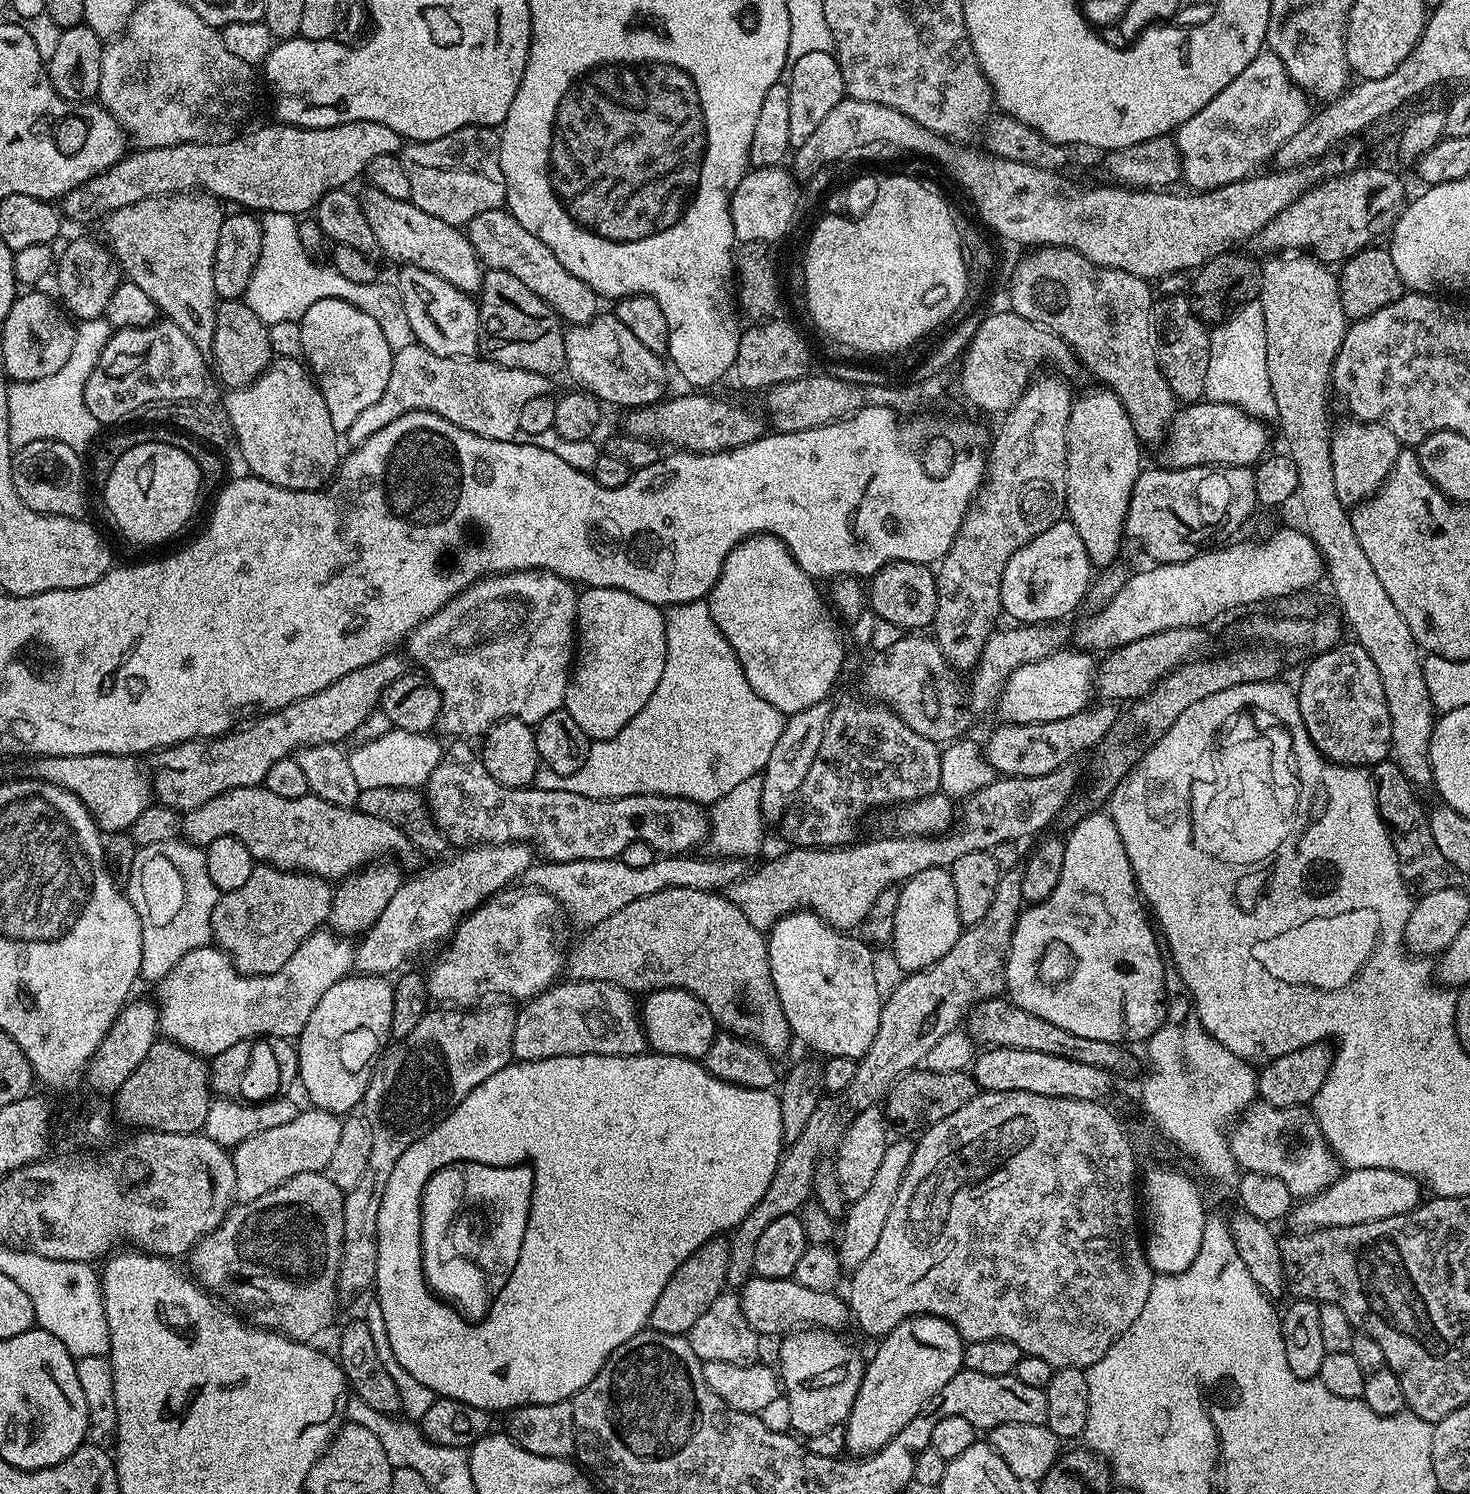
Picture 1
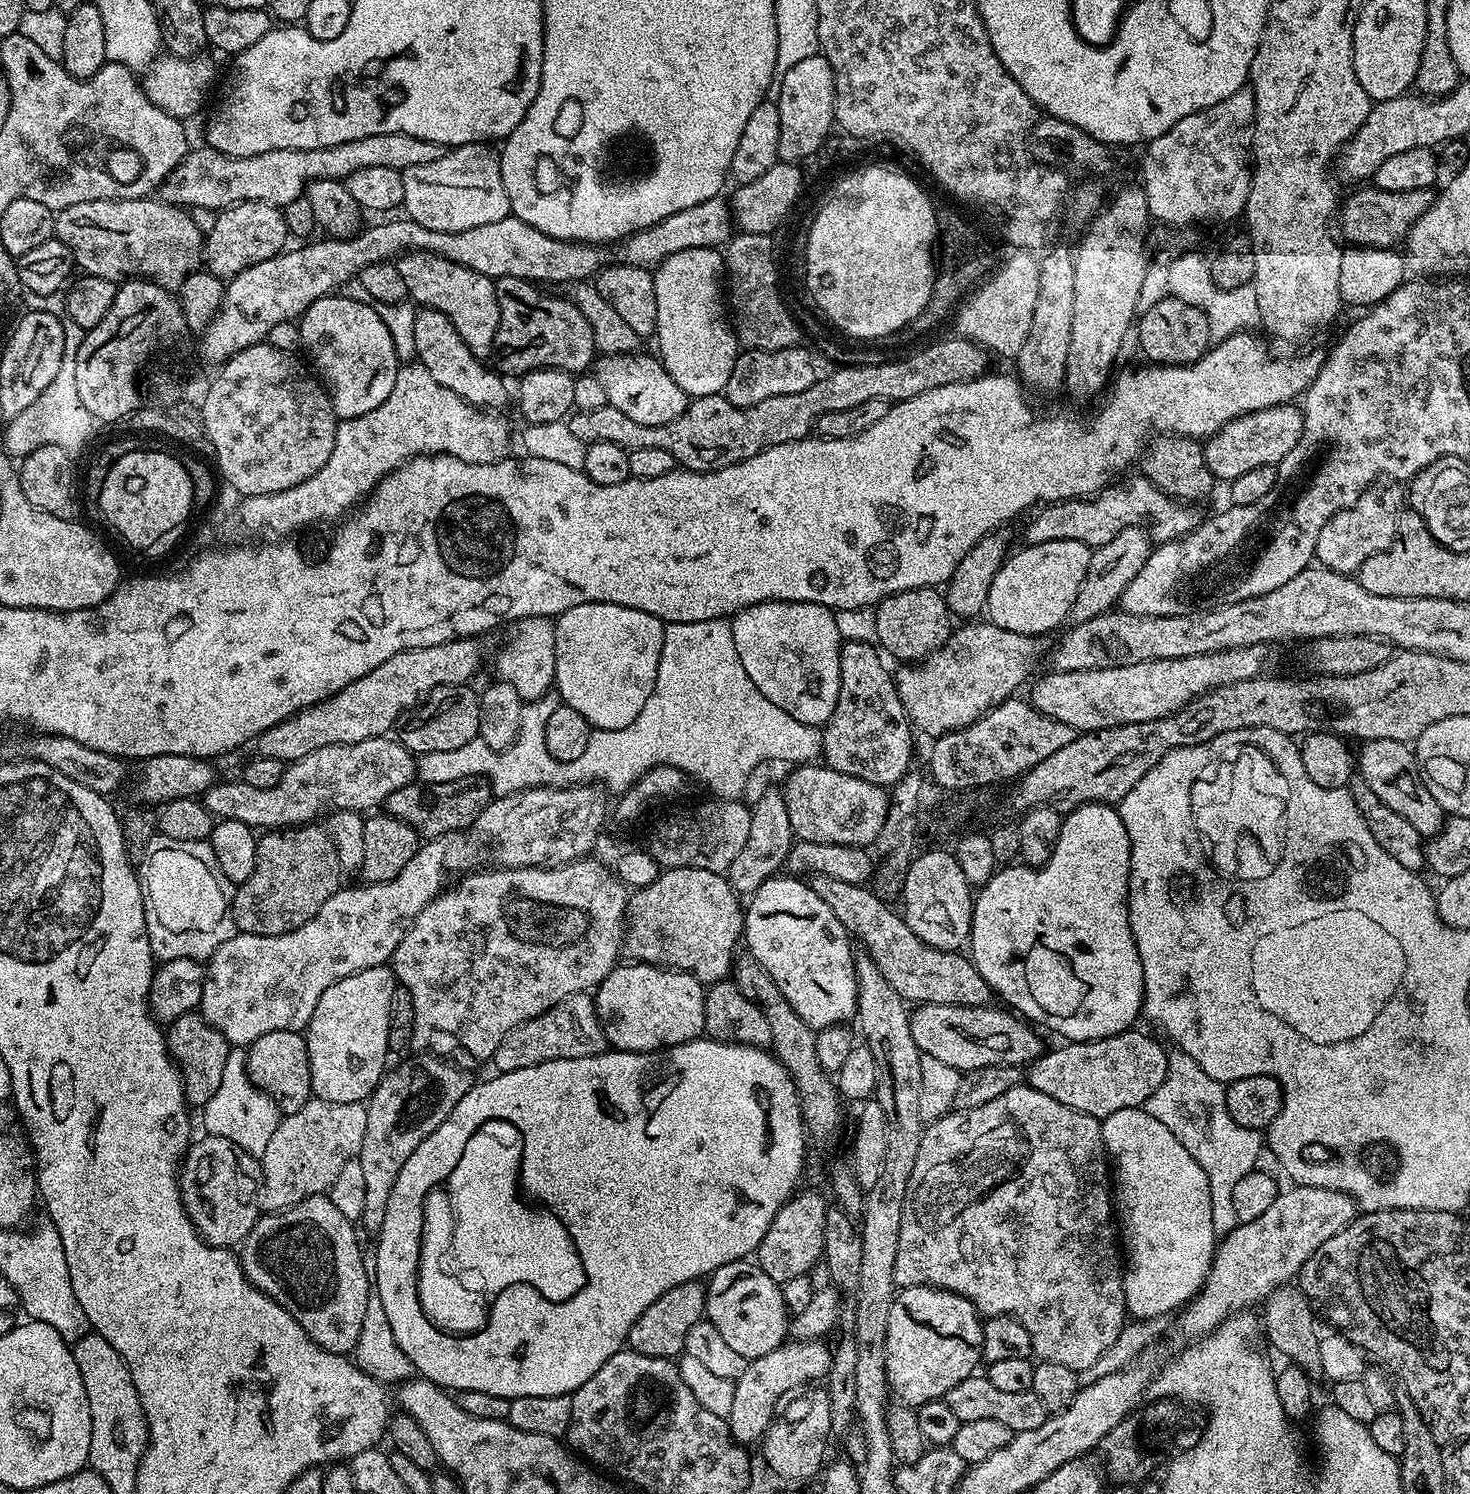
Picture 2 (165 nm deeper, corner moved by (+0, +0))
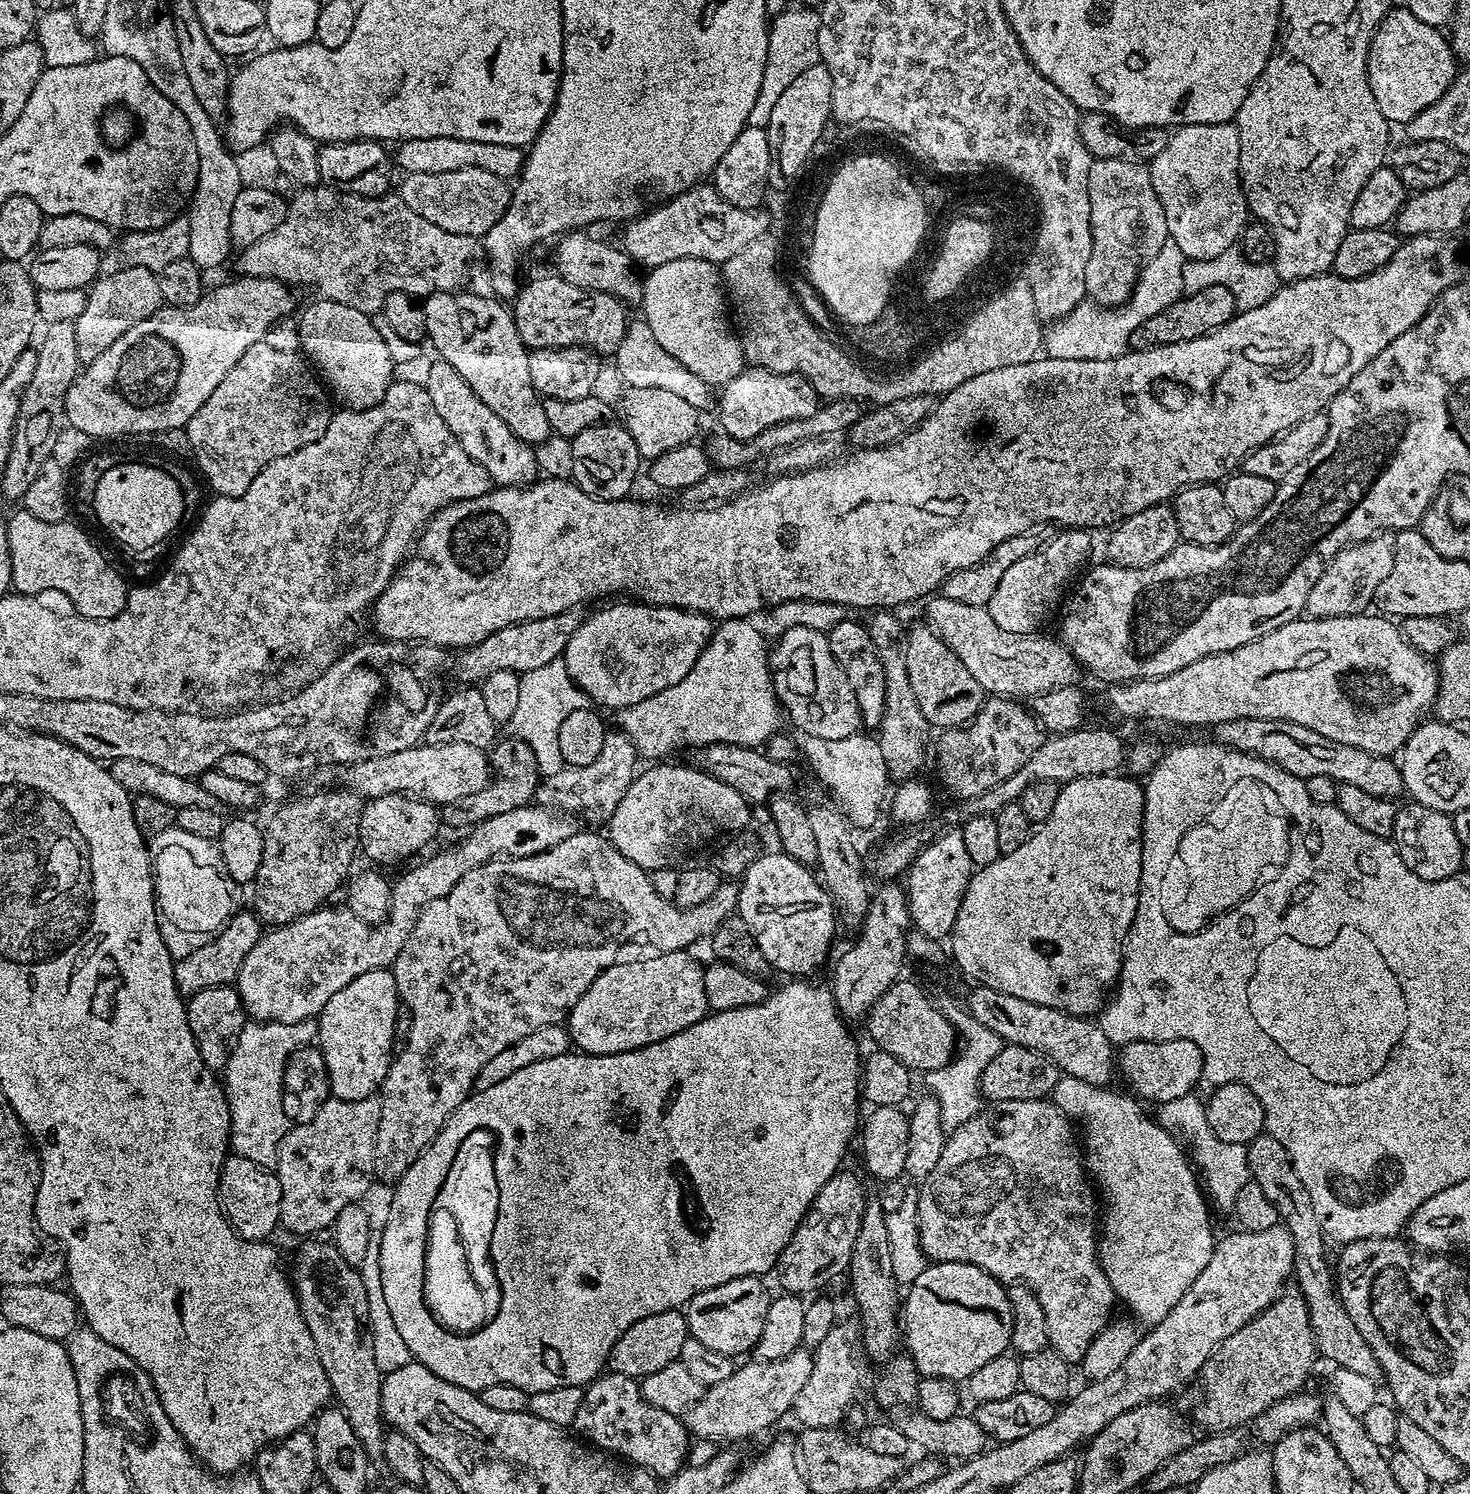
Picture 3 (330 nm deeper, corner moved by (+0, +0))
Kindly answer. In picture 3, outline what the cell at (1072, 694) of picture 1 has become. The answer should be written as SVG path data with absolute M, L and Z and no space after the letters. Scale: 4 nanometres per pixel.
M1357 614L1355 616L1325 616L1323 618L1297 618L1286 622L1282 626L1278 626L1274 630L1270 630L1266 634L1262 634L1258 638L1254 638L1252 642L1246 642L1242 646L1238 646L1234 650L1226 650L1218 654L1210 654L1204 658L1198 658L1196 662L1190 662L1188 666L1182 666L1180 670L1174 670L1173 673L1165 676L1158 676L1153 680L1131 680L1128 684L1114 684L1107 689L1108 704L1112 707L1112 712L1116 716L1121 716L1124 720L1161 720L1164 724L1208 724L1207 726L1215 726L1222 722L1230 722L1238 718L1266 718L1267 720L1285 720L1286 722L1298 722L1298 726L1306 726L1306 730L1314 730L1314 734L1322 734L1322 738L1330 738L1334 742L1343 742L1346 746L1354 746L1358 750L1366 750L1370 754L1378 754L1379 756L1391 757L1393 754L1399 753L1404 744L1410 738L1412 731L1421 723L1422 717L1420 715L1424 712L1424 706L1431 703L1433 694L1435 693L1436 672L1432 663L1428 662L1429 657L1425 653L1420 652L1414 646L1410 646L1401 635L1400 629L1389 617L1383 614L1371 614L1372 616L1363 616Z

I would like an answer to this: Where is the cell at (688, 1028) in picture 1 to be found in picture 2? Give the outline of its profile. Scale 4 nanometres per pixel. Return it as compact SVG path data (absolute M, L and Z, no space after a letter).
M624 962L612 969L612 973L605 978L595 989L594 999L596 1002L596 1013L600 1019L600 1025L604 1036L608 1039L613 1049L622 1052L658 1052L662 1048L675 1048L679 1044L685 1044L691 1040L701 1039L705 1035L704 1030L704 993L705 985L698 982L689 972L678 972L675 968L658 968L654 964L642 964L639 962Z

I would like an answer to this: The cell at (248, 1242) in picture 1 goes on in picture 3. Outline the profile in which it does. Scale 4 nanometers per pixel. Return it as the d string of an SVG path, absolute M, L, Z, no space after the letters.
M308 1238L303 1241L304 1244L296 1252L296 1261L290 1267L290 1279L293 1288L296 1290L296 1301L300 1304L302 1314L306 1318L306 1326L310 1326L310 1338L314 1338L314 1346L318 1350L318 1358L322 1362L322 1370L326 1370L326 1378L332 1387L332 1395L335 1403L346 1414L346 1418L350 1418L350 1426L354 1426L354 1434L358 1434L358 1442L362 1442L362 1450L366 1450L369 1461L376 1462L384 1455L384 1437L386 1435L386 1425L384 1422L384 1407L382 1406L382 1398L380 1397L380 1389L382 1387L382 1373L378 1370L378 1366L374 1366L374 1346L370 1338L370 1330L368 1329L368 1303L366 1302L366 1286L360 1277L359 1267L350 1262L346 1262L346 1258L342 1258L342 1254L336 1249L335 1243L328 1244L324 1238Z

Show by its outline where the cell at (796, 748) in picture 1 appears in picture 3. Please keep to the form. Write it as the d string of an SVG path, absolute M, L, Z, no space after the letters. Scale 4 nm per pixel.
M577 830L573 836L566 838L566 842L558 842L550 850L533 856L518 856L515 858L501 858L492 860L489 864L478 866L478 870L470 870L442 898L434 898L422 910L418 922L414 922L414 930L406 938L402 950L398 950L398 958L392 964L391 970L396 979L396 995L399 1003L406 1005L410 1010L410 1038L404 1048L395 1053L394 1062L388 1065L388 1073L380 1083L380 1121L378 1122L378 1138L374 1142L374 1162L372 1163L372 1175L387 1186L395 1185L397 1180L410 1170L410 1166L421 1156L434 1142L434 1138L446 1126L446 1122L462 1106L467 1096L471 1096L478 1078L478 1070L495 1058L506 1046L514 1046L514 1042L526 1038L526 1034L534 1034L534 1030L542 1030L542 1026L554 1026L564 1024L568 1015L572 1013L572 1007L590 990L594 978L602 974L610 966L618 966L622 962L638 962L641 956L657 952L682 952L691 949L691 944L699 940L707 941L736 912L736 903L740 897L740 886L736 882L721 882L718 890L706 898L706 902L698 902L689 908L681 908L679 904L662 898L662 894L654 891L650 886L650 875L640 868L630 858L626 858L612 845L607 835L596 832L584 832Z

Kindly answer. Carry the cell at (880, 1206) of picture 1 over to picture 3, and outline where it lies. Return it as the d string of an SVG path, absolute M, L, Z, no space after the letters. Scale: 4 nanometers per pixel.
M801 1346L795 1348L786 1358L781 1360L761 1360L752 1358L749 1364L733 1367L730 1378L725 1378L714 1386L704 1389L704 1396L699 1402L689 1408L686 1413L686 1423L693 1437L701 1436L704 1440L744 1440L747 1436L756 1436L767 1430L771 1424L776 1424L784 1415L792 1411L792 1404L806 1380L810 1377L813 1353Z

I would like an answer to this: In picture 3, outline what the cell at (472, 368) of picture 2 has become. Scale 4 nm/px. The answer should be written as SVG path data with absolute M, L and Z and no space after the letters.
M439 358L433 359L430 378L423 386L430 394L430 402L434 402L434 410L438 410L438 418L450 426L450 434L454 434L462 450L466 450L466 454L486 470L493 485L518 488L537 479L535 447L518 439L514 430L510 430L510 426L506 426L506 422L502 422L502 418L498 418L498 414L494 414L494 410L490 410L474 390L470 390L470 386L466 386L454 366Z

